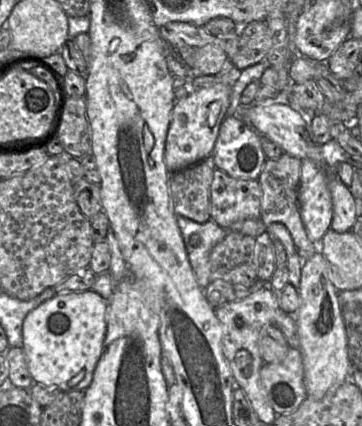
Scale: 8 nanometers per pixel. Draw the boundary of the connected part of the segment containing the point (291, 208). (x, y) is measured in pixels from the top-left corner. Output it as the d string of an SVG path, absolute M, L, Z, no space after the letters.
M284 152L277 159L266 160L258 177L261 187L261 216L265 226L273 222L282 223L289 231L296 251L302 261L311 258L318 250L318 243L313 242L302 222L298 203L298 190L301 178L301 160Z

